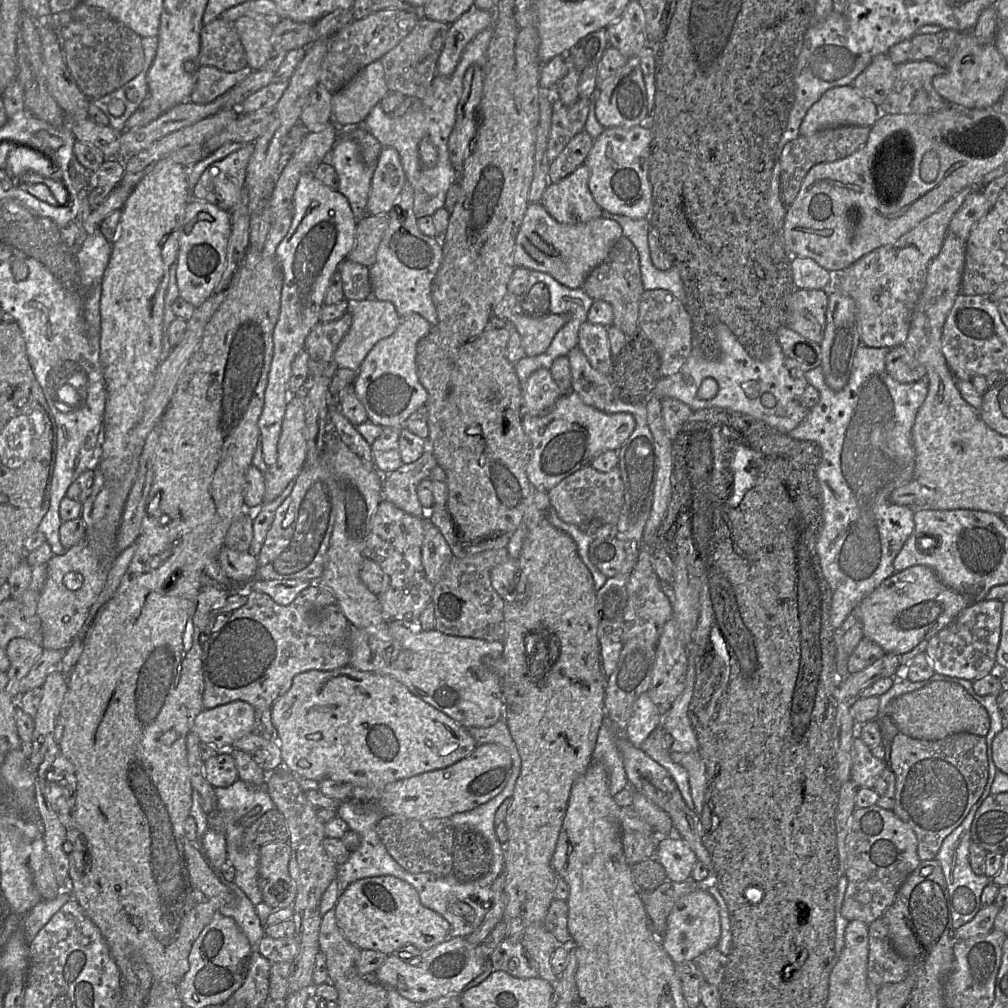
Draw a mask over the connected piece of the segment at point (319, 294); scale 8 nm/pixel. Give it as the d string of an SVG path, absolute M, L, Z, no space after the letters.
M314 171L301 175L293 194L291 210L291 226L274 256L282 270L283 286L279 317L273 331L273 358L258 421L263 459L268 467L275 464L278 458L282 423L291 395L289 381L292 364L299 352L304 350L308 334L320 322L330 279L353 249L358 223L347 198L317 180Z

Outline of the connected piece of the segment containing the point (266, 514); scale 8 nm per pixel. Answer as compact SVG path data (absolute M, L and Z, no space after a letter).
M293 479L277 498L270 502L264 502L256 511L253 512L253 540L250 552L254 556L258 557L267 532L274 520L276 510L290 495L294 488L295 482L295 479Z

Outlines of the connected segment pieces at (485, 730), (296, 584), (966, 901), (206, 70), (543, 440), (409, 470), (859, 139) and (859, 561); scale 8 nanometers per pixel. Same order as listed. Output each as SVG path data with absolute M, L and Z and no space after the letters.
M501 719L489 727L471 727L467 729L477 745L498 744L503 746L509 752L512 760L511 776L509 779L511 777L518 778L521 770L521 758L505 719Z
M254 579L249 585L241 586L241 590L257 590L269 595L276 603L288 605L300 592L315 582L307 579Z
M993 782L986 783L980 798L972 806L962 823L943 840L941 847L935 857L935 860L940 864L944 874L947 891L950 898L951 924L954 930L971 921L980 908L982 908L982 891L985 886L991 882L991 879L986 875L976 875L971 869L969 863L969 846L971 843L971 824L978 808L981 806L982 802L991 794L990 789L992 783Z
M210 65L200 66L189 99L198 104L212 102L244 80L252 71L249 65L233 72L226 72Z
M574 391L563 393L546 414L524 414L522 426L532 444L532 456L527 466L529 482L534 489L548 492L601 454L618 451L633 432L635 424L632 414L603 412L585 404Z
M428 447L414 462L402 464L398 469L383 475L382 497L410 515L425 518L428 511L418 498L420 482L429 478L438 465L435 455Z
M842 126L818 131L812 135L801 135L788 142L780 156L780 194L784 204L788 207L796 199L803 180L809 170L823 162L833 162L844 159L860 148L869 138L871 127L869 126Z
M860 344L856 349L856 353L852 363L851 374L845 387L840 391L832 390L825 382L824 372L821 365L804 373L809 385L812 385L819 392L819 401L808 410L803 421L788 435L797 440L808 440L816 442L821 449L821 462L817 470L817 479L821 489L822 496L822 526L816 544L816 551L820 560L822 573L829 584L832 591L832 603L830 610L830 621L834 629L842 626L847 616L855 609L858 604L875 590L886 578L890 577L894 572L893 561L904 543L914 530L914 510L907 506L897 505L890 501L891 492L914 479L915 467L915 451L912 444L912 427L916 418L917 411L928 392L928 385L925 379L921 379L912 383L899 383L894 380L885 368L886 355L889 349L874 348Z

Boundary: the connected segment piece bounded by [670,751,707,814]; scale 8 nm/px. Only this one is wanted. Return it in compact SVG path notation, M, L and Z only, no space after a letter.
M697 751L690 753L670 752L671 760L680 764L688 772L689 786L695 813L700 814L703 808L706 791L706 769Z

